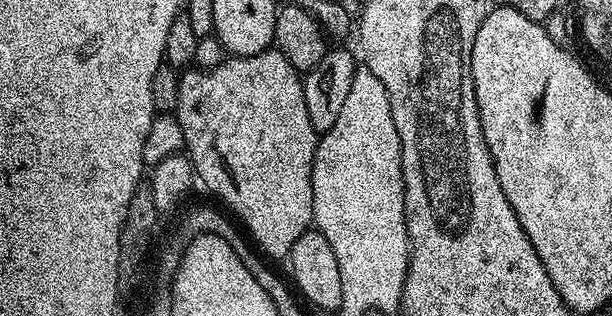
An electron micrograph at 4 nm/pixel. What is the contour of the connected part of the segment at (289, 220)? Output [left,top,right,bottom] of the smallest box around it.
[174,47,318,258]

